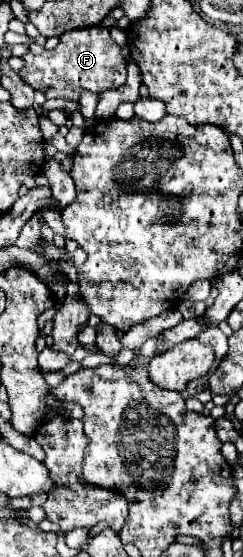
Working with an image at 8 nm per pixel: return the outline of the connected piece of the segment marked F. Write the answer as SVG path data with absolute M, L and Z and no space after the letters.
M96 25L88 29L66 31L60 35L60 43L52 51L42 51L40 55L28 51L22 59L24 65L18 71L18 77L36 91L42 91L46 99L80 101L82 91L104 93L108 89L124 85L128 47L116 45L116 41L110 37L108 27Z

